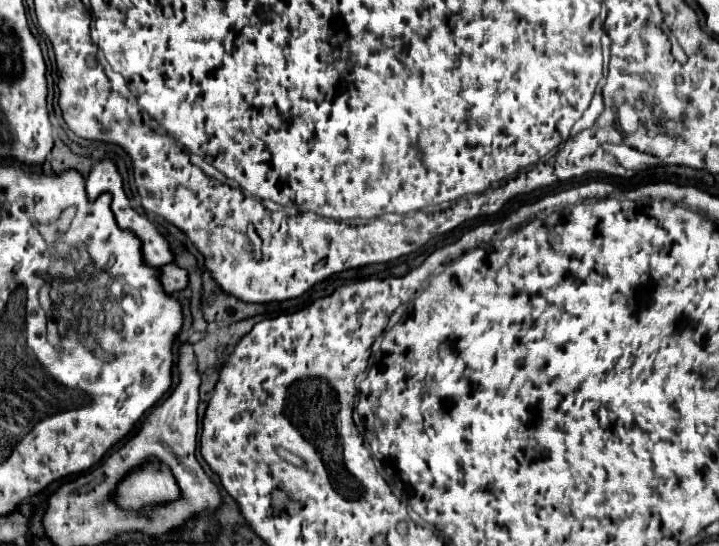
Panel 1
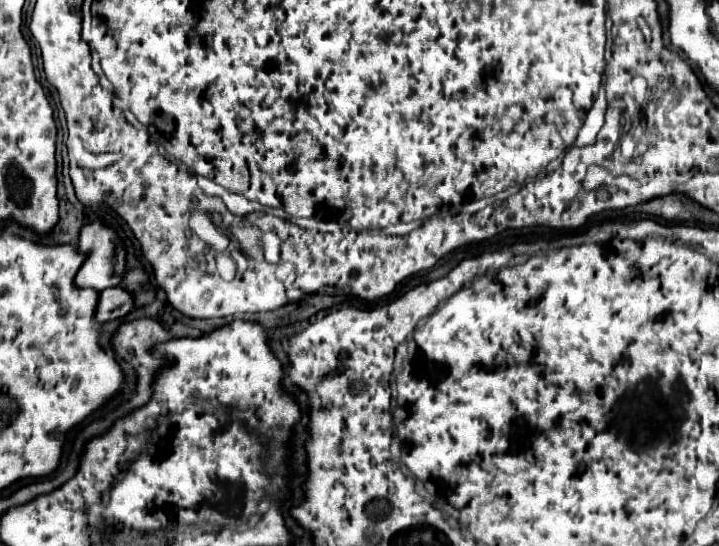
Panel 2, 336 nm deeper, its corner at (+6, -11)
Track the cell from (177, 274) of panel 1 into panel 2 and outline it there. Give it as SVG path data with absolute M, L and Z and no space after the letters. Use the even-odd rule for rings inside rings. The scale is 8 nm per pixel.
M110 287L100 293L96 321L106 323L126 317L134 309L134 293L126 287Z

